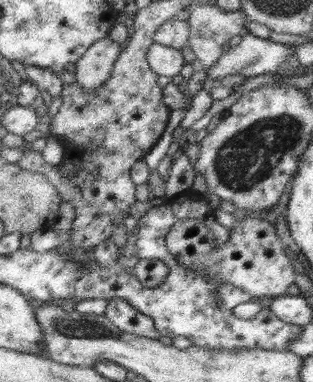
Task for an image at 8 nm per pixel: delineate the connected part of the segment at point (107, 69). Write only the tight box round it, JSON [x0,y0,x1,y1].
[75,37,121,90]

